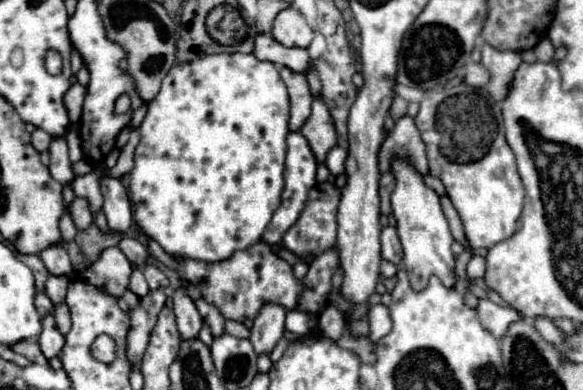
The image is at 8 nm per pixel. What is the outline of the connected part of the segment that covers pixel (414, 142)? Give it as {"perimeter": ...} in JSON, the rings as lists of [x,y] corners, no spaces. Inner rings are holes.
{"perimeter":[[[403,115],[401,119],[397,119],[393,131],[381,143],[381,149],[379,149],[381,173],[389,171],[389,163],[393,157],[409,157],[421,175],[429,175],[425,145],[413,123],[413,117],[409,117],[409,115]]]}

